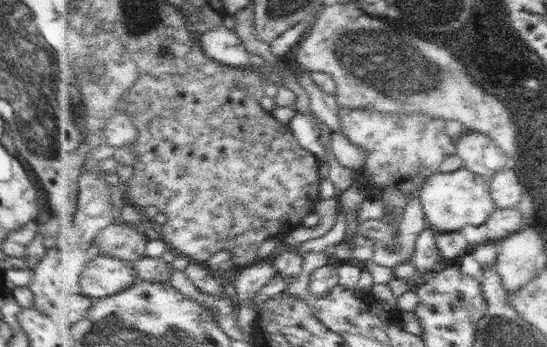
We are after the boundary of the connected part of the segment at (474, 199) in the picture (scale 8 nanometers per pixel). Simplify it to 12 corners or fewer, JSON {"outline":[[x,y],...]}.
{"outline":[[467,167],[432,175],[421,198],[431,227],[486,225],[492,180]]}

